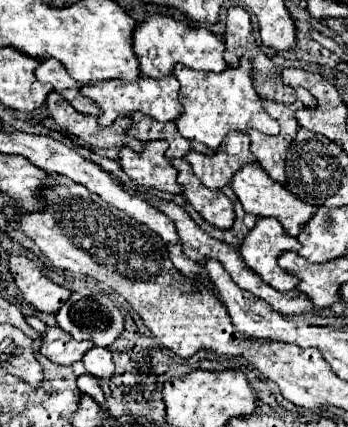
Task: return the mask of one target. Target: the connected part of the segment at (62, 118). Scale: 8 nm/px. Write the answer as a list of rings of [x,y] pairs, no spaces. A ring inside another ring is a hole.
[[[58,92],[48,94],[46,108],[60,128],[86,140],[86,144],[90,146],[98,146],[98,148],[130,146],[134,150],[142,150],[142,142],[138,142],[138,138],[128,136],[126,132],[132,124],[130,118],[118,118],[118,122],[114,122],[114,126],[108,126],[108,128],[100,126],[94,116],[78,114],[78,110],[74,110],[70,102],[66,102],[66,98],[62,98],[62,94]]]

